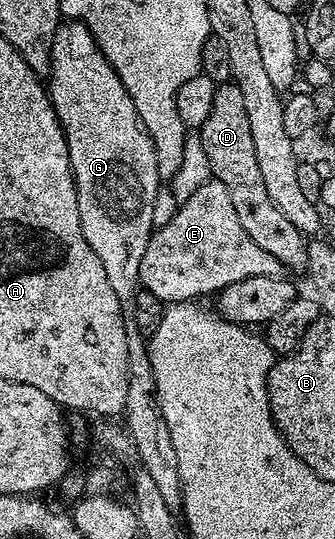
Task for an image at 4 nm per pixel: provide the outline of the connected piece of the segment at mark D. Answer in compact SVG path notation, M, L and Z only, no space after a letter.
M218 84L215 100L211 103L211 115L207 115L199 132L203 151L207 151L207 163L211 163L213 177L223 183L223 187L227 187L227 195L231 195L235 215L239 215L243 231L247 231L251 240L258 247L263 247L267 255L275 255L282 270L290 274L304 274L307 270L309 241L297 230L295 223L291 223L291 219L287 219L287 215L283 215L283 211L279 211L275 203L271 203L271 195L267 195L263 174L260 173L259 163L255 160L255 146L251 140L251 126L243 104L243 94L239 92L237 85Z

